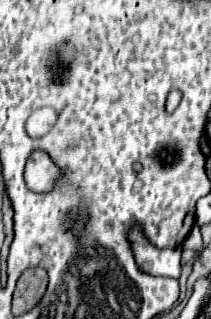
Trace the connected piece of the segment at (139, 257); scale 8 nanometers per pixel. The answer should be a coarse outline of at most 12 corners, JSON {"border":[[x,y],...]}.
{"border":[[139,225],[129,229],[137,267],[153,277],[181,275],[181,249],[153,247]]}

